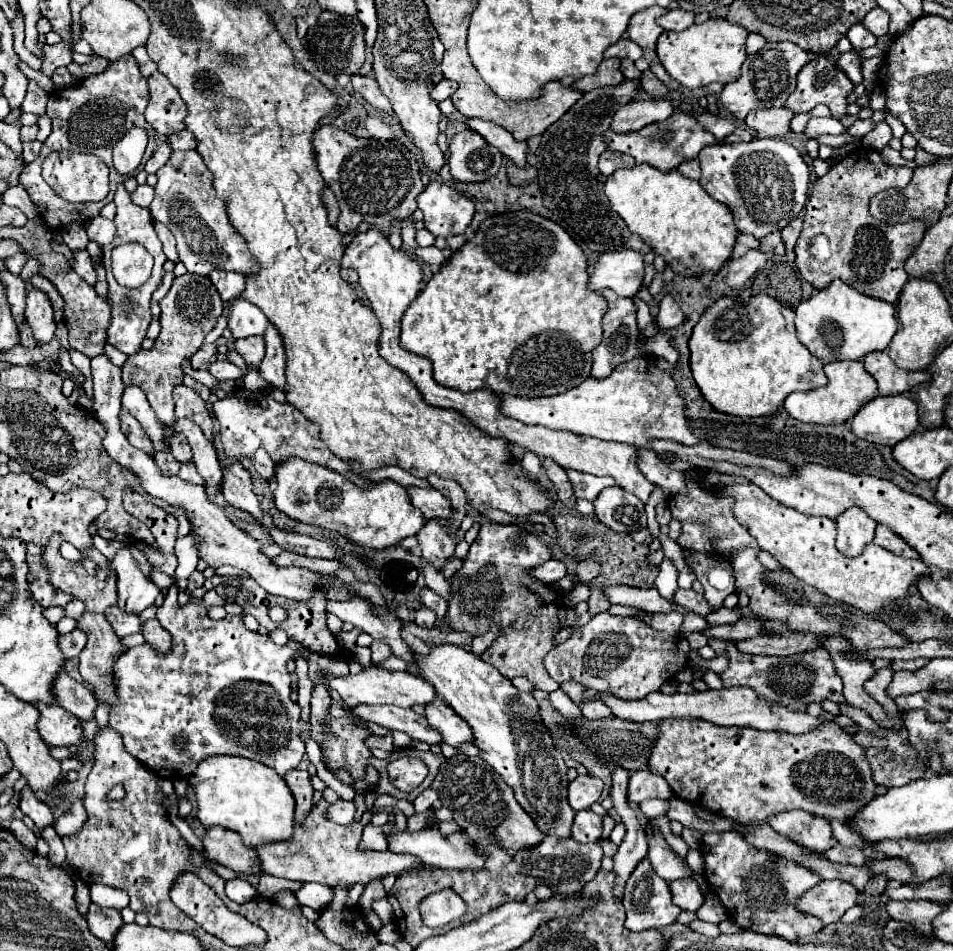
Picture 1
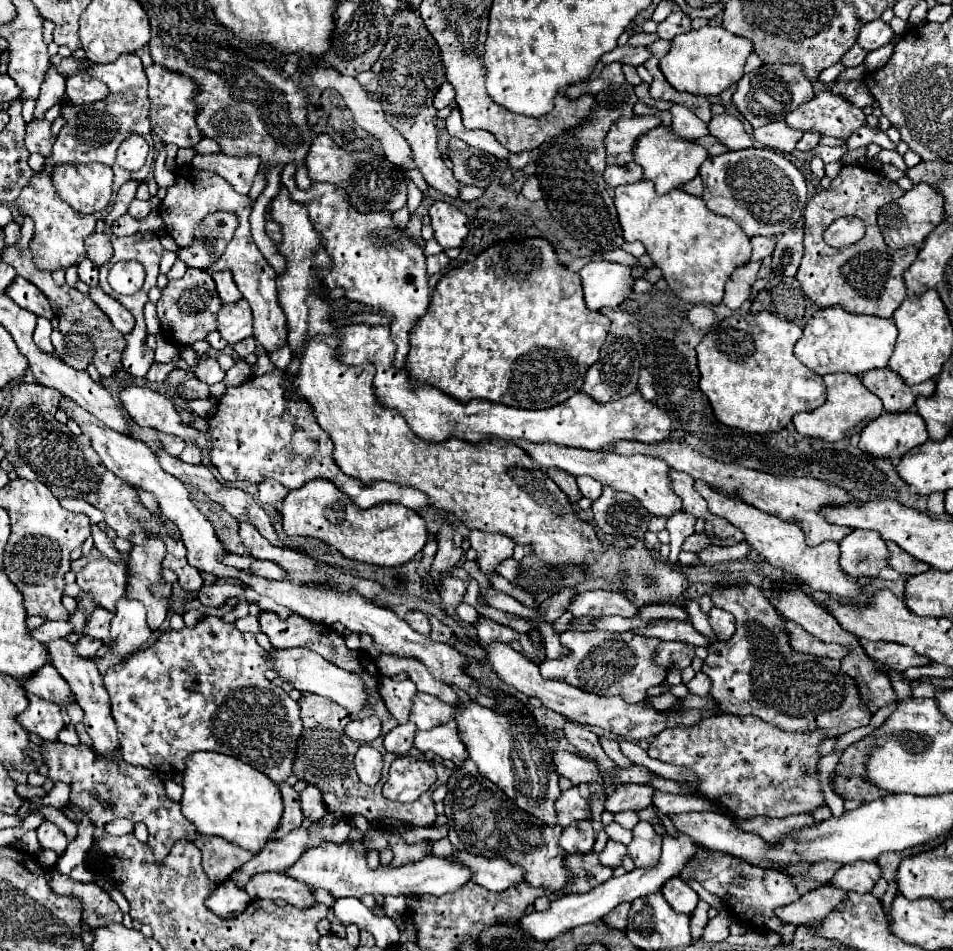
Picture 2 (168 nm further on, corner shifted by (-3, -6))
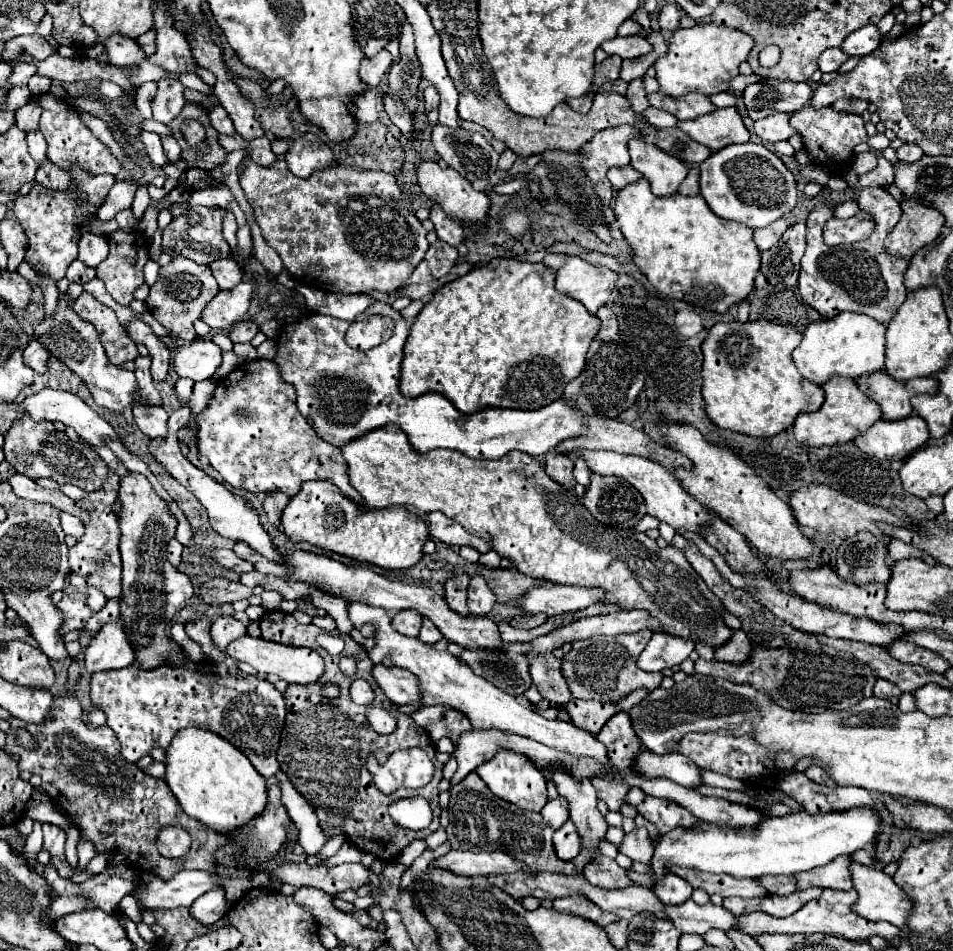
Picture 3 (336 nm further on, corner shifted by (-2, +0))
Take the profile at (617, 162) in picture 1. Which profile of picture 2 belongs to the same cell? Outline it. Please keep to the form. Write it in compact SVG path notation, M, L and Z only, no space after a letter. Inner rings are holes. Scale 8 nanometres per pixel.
M634 161L626 163L626 165L608 165L604 171L604 181L610 187L618 187L618 185L628 185L628 183L636 183L642 179L642 167L636 165Z

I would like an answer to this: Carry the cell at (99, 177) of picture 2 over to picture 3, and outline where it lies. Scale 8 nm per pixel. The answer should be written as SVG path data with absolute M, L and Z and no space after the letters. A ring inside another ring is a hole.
M51 93L31 95L31 99L35 99L43 109L39 127L41 127L41 133L45 137L45 141L47 141L47 159L49 161L53 161L63 171L71 171L77 165L83 171L89 171L91 175L97 175L97 173L99 175L107 173L107 175L113 175L113 177L119 175L119 171L121 171L119 161L113 157L109 147L105 143L101 143L91 133L91 129L81 121L77 109L73 109L67 101L53 97Z

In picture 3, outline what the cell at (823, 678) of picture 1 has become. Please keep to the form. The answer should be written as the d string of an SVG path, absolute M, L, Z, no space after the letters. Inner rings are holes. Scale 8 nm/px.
M675 533L673 541L669 543L677 549L681 549L687 557L687 561L693 565L693 569L703 577L703 581L709 585L709 589L725 603L727 611L737 615L743 621L743 631L747 633L753 655L751 661L745 665L729 665L729 663L717 663L717 661L695 661L695 671L701 675L715 675L723 677L733 683L745 683L749 681L759 691L765 691L773 697L775 703L787 709L799 709L809 713L821 713L827 709L847 709L849 705L859 703L865 697L873 695L873 685L877 679L877 673L857 661L853 655L837 651L829 645L823 645L817 641L817 637L809 633L801 633L787 625L783 619L775 617L771 611L767 611L763 605L759 605L751 595L747 595L741 589L735 589L729 585L711 559L703 557L699 549L683 539L679 533Z

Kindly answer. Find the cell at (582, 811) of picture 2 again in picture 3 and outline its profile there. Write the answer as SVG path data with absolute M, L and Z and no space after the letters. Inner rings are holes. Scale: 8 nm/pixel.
M561 797L549 799L547 805L541 809L541 817L545 819L545 823L549 823L549 827L559 829L569 819L569 809L567 809L565 799Z

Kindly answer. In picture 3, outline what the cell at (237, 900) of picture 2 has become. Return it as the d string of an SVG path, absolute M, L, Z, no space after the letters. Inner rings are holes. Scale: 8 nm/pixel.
M215 887L197 899L189 907L189 913L193 913L193 919L197 919L199 923L213 925L227 913L227 907L229 907L229 903L227 903L223 891L219 887Z

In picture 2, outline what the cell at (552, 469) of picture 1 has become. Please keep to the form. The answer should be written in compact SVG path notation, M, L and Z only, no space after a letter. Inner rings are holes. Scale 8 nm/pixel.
M548 469L548 477L568 495L570 503L576 503L582 497L580 491L578 491L578 485L576 485L574 475L570 475L570 473L562 471L562 469Z

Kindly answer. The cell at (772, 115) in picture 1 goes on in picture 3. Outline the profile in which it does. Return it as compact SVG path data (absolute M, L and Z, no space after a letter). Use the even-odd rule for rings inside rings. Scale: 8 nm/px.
M789 113L769 115L769 117L765 117L765 119L753 121L753 129L755 129L757 137L759 137L763 143L787 141L791 135L797 133L797 131L793 131L793 127L789 125Z

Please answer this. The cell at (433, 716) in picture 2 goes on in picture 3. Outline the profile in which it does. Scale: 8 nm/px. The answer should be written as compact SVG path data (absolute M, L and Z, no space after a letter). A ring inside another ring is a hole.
M375 665L373 679L395 705L407 705L411 701L421 701L419 683L417 683L415 675L411 675L409 671L405 671L401 667Z

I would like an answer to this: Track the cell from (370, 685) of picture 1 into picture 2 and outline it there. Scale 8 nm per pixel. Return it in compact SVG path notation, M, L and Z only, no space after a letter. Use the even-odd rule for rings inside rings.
M280 649L276 653L270 653L270 657L274 659L274 669L280 673L280 677L288 683L294 685L294 689L302 691L302 693L314 693L314 695L322 695L338 705L342 705L344 709L348 709L352 715L362 713L368 705L370 705L370 693L364 685L364 681L348 671L342 671L340 667L332 665L330 661L326 661L324 657L320 657L318 653L310 651L310 649Z

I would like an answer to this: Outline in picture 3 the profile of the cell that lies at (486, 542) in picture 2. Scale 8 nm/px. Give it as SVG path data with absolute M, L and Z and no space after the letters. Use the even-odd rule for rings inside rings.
M433 511L427 515L429 519L429 535L431 539L437 539L437 541L443 541L447 545L471 545L475 547L479 553L485 553L489 551L489 543L485 543L481 537L475 537L471 533L467 533L457 521L445 517L443 513L439 511Z

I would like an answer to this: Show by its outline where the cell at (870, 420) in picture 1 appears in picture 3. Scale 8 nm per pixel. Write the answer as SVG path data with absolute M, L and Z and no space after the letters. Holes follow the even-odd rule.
M911 415L901 421L877 421L853 443L875 459L907 459L929 439L927 423L919 415Z

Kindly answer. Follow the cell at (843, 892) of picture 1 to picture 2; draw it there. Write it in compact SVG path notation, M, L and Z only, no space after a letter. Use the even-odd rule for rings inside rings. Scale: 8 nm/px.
M818 887L812 889L810 893L804 893L796 903L784 905L776 909L776 915L784 923L794 923L794 925L818 925L828 917L830 911L834 911L840 903L846 901L846 891L836 889L836 887Z

